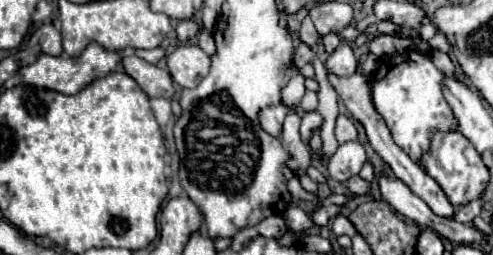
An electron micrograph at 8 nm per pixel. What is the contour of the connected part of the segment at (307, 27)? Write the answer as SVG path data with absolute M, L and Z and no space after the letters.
M304 17L302 27L300 27L300 41L306 43L306 45L314 45L318 39L320 39L320 35L318 35L318 31L314 29L312 19L310 19L310 17Z

